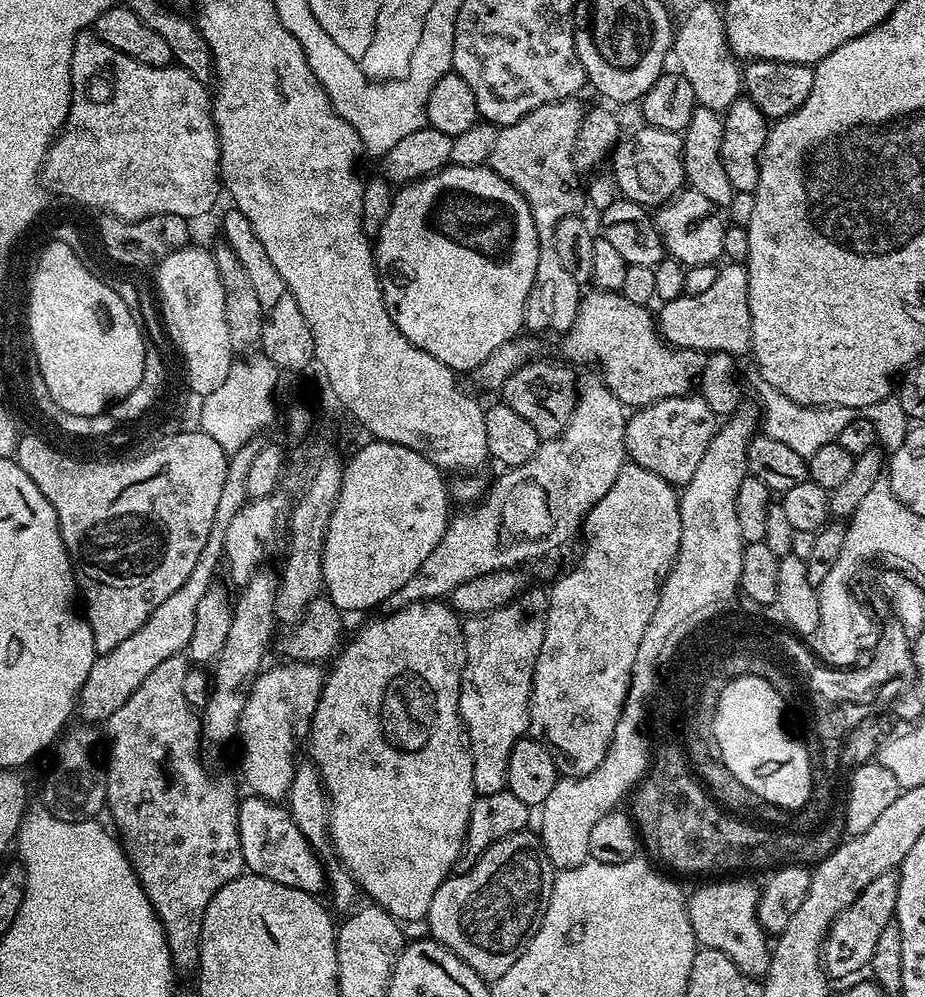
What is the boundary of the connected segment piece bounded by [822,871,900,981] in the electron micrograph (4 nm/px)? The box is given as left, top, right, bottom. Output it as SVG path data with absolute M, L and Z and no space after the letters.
M895 871L886 874L878 874L858 898L828 928L828 939L824 941L822 959L824 971L828 973L833 981L844 980L855 972L860 972L869 967L874 958L874 945L886 930L888 924L893 923L896 915L896 903L898 902L899 875Z

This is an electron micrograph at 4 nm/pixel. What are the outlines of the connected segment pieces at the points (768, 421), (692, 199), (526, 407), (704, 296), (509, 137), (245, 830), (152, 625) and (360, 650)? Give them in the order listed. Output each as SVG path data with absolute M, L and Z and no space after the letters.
M755 377L754 390L755 399L761 406L760 424L763 433L774 438L775 441L783 442L790 449L795 450L798 454L810 457L819 447L833 444L839 434L842 434L847 423L854 419L853 409L848 407L828 407L816 408L806 407L804 404L796 404L792 399L782 394L780 390L775 390L770 382L765 379Z
M691 190L677 192L667 204L655 209L654 219L656 229L662 234L665 253L679 264L688 268L716 264L724 256L722 238L726 227L725 217L718 205L703 194Z
M536 358L529 359L527 364L514 370L514 374L510 374L510 378L506 378L502 389L503 403L508 404L510 410L514 410L521 418L526 418L526 422L530 422L530 426L534 426L534 430L538 430L541 441L552 440L558 434L562 434L562 430L566 430L566 422L570 422L570 414L574 414L578 376L577 373L571 372L571 370L573 371L571 367L560 364L551 364L548 360L536 360Z
M728 262L720 268L718 278L707 290L697 296L679 296L673 300L663 301L659 305L658 327L660 335L674 348L689 348L695 352L729 352L739 357L740 352L747 353L752 346L752 331L750 330L750 302L748 301L748 269L743 263Z
M573 98L538 106L538 110L530 110L530 114L518 118L518 122L503 125L487 163L487 167L506 178L506 182L526 198L538 230L538 270L534 270L534 282L524 311L527 331L566 333L580 309L582 285L570 278L554 251L554 226L558 226L562 218L573 215L586 196L582 184L580 188L581 173L574 166L574 142L586 111L585 105L578 101Z
M245 795L239 801L238 838L242 842L242 858L245 869L251 875L270 878L270 882L282 882L294 890L302 890L314 897L326 888L326 867L319 860L317 849L292 821L287 807L266 800L262 796Z
M256 437L250 442L246 442L241 450L231 453L228 459L225 485L222 486L221 497L217 503L217 512L214 514L213 525L210 528L209 537L205 546L198 556L197 565L191 571L186 582L178 590L170 594L151 614L150 618L142 626L120 642L114 649L99 653L91 666L90 672L83 682L80 696L77 700L77 713L85 723L105 723L113 716L115 710L126 702L127 698L142 684L144 678L154 670L159 663L166 661L183 653L190 642L190 637L194 634L195 615L198 610L198 602L202 600L202 595L210 588L215 581L215 574L218 566L223 561L225 548L226 528L238 510L244 508L248 501L246 494L247 473L250 471L251 463L254 462L255 455L263 448L263 441Z
M421 600L419 604L411 604L397 612L389 612L387 614L380 614L377 620L372 620L352 641L343 645L342 651L335 657L334 663L331 665L330 671L324 677L324 689L318 698L318 706L314 710L314 718L308 729L306 743L308 748L312 751L310 756L311 763L316 765L316 770L320 774L320 783L323 784L325 793L330 805L328 810L328 839L330 841L330 848L336 851L336 856L339 863L344 867L348 873L352 875L355 880L357 889L361 893L364 892L369 896L371 903L378 908L384 908L392 915L398 922L405 922L404 920L420 920L423 921L427 917L430 910L430 901L434 899L434 893L438 891L438 886L442 886L442 882L447 880L450 873L457 867L458 861L461 859L464 851L464 839L466 838L466 830L470 822L470 806L474 806L476 801L476 787L474 786L474 770L472 769L472 751L468 748L468 742L464 734L464 724L460 721L460 711L458 710L458 694L460 693L460 678L464 670L464 658L466 655L466 637L462 627L462 620L459 615L447 603L437 600Z

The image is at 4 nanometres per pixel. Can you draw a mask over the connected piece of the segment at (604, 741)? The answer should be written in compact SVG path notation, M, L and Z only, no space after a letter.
M631 462L625 463L624 468L614 480L614 484L607 491L597 505L589 510L582 527L584 536L584 553L576 560L576 565L569 572L564 572L556 580L556 585L548 592L548 610L544 616L544 637L542 638L542 650L538 650L538 658L532 675L532 697L528 707L528 731L527 735L550 750L550 754L556 763L557 773L561 777L588 776L606 758L606 750L612 741L614 726L618 726L618 714L628 696L628 687L632 681L632 667L634 666L634 654L638 654L638 642L642 642L642 634L646 634L646 626L656 609L656 603L660 600L662 581L672 568L676 555L680 552L680 539L682 538L682 518L680 517L680 497L673 485L666 483L658 474L646 470L642 466Z

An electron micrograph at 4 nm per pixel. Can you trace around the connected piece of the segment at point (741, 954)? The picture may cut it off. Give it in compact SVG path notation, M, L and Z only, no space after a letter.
M716 878L713 884L704 884L693 896L687 897L690 926L696 935L697 945L722 950L746 978L763 978L772 961L769 933L758 918L760 888L748 880Z

